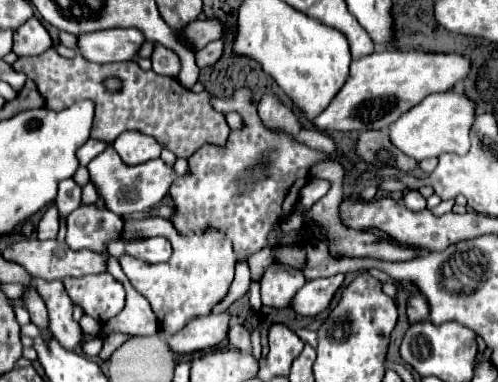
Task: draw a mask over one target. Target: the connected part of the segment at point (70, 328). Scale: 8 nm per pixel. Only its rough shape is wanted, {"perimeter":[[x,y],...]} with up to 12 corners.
{"perimeter":[[37,279],[49,329],[67,351],[79,351],[83,331],[61,281]]}

